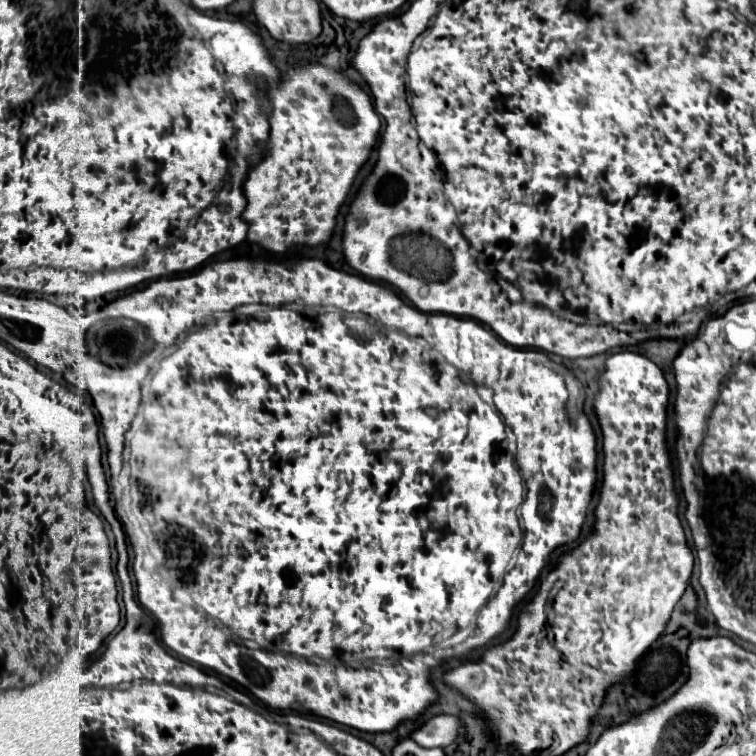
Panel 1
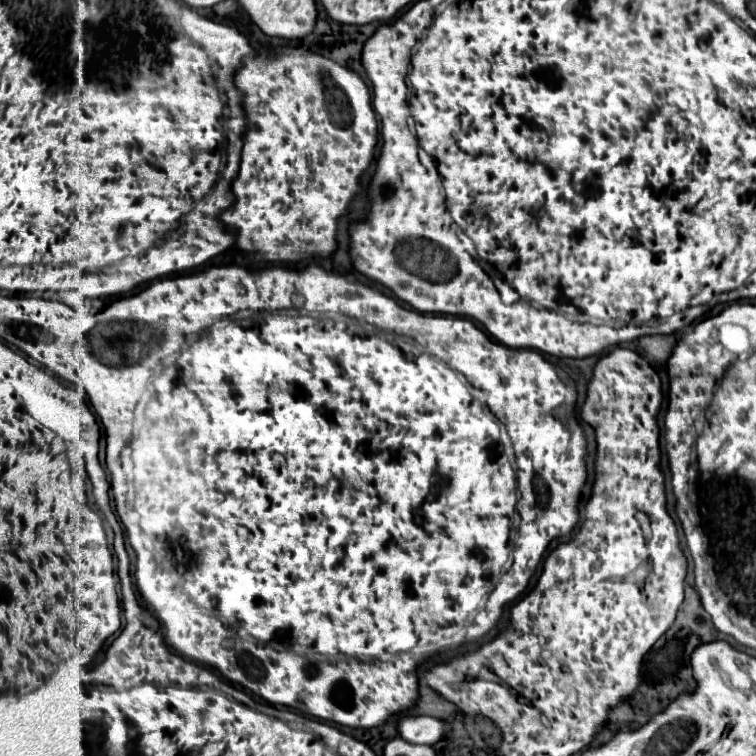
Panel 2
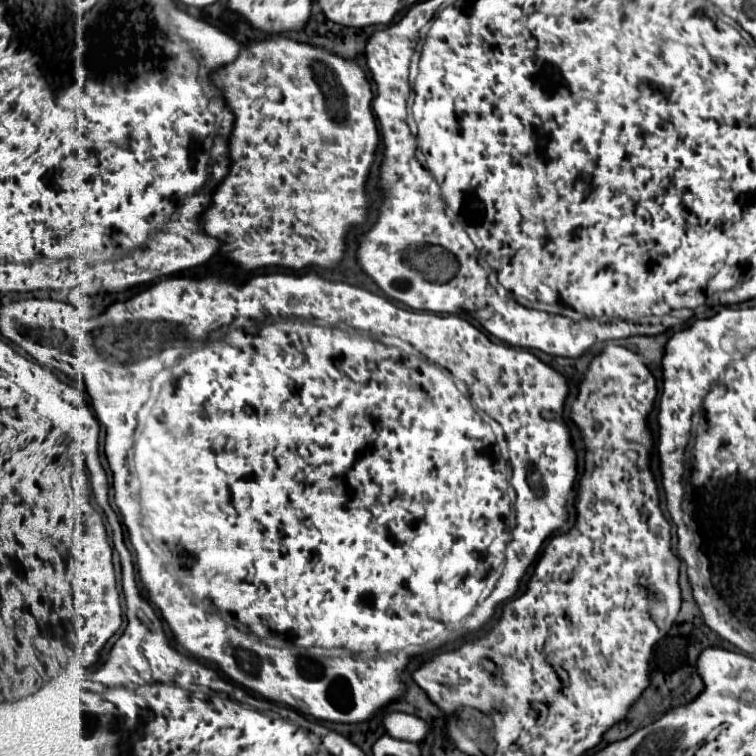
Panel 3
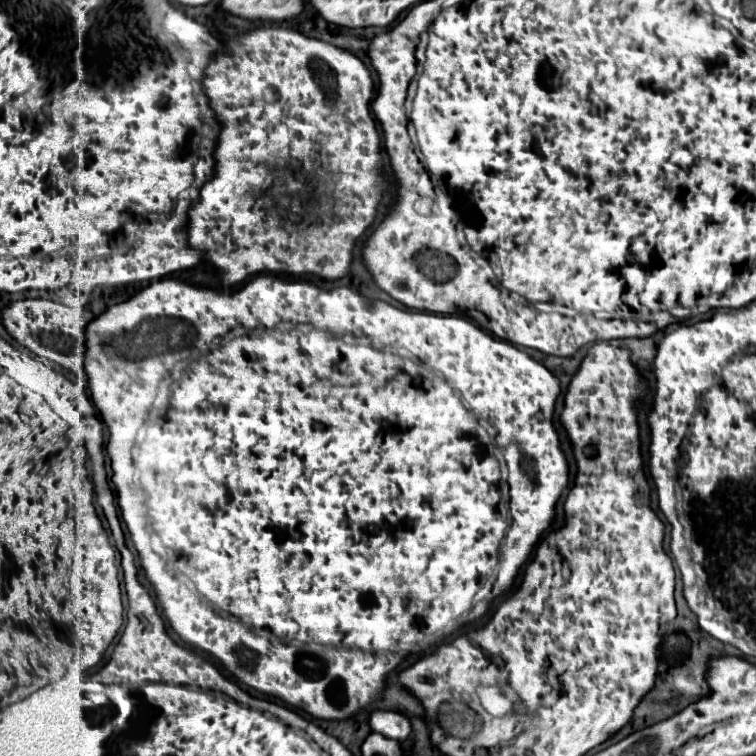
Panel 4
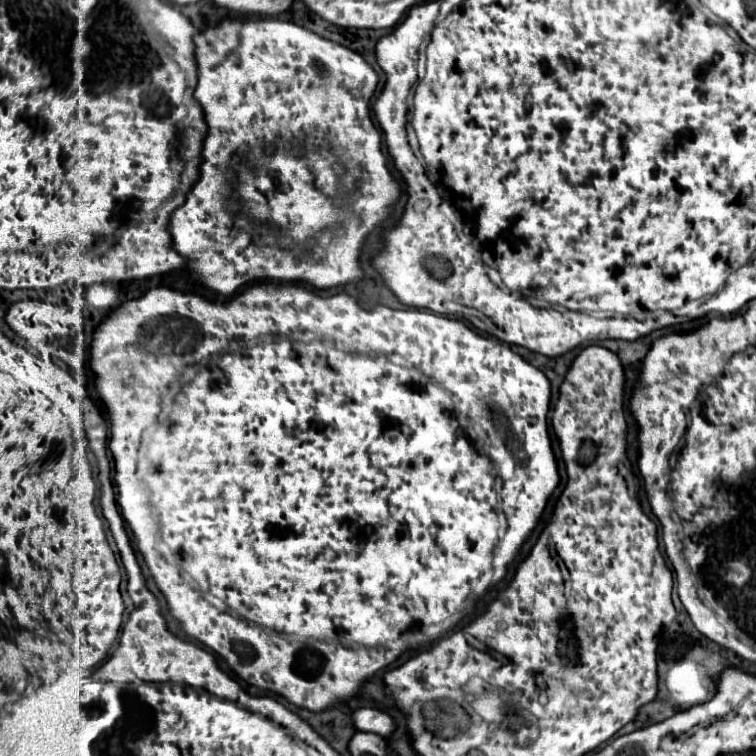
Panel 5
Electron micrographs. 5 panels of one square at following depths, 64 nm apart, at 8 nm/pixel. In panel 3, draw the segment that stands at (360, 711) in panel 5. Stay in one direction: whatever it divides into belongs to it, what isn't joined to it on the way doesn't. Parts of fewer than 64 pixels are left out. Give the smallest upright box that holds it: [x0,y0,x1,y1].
[382,712,428,742]

